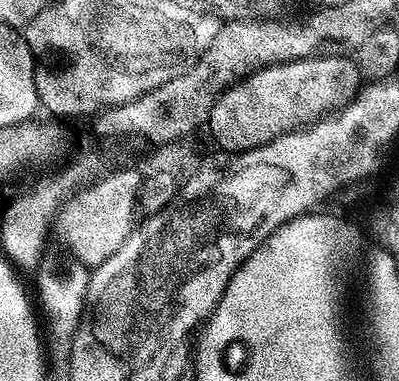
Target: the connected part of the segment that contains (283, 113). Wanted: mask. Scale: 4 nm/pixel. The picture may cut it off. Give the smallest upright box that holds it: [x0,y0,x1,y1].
[207,56,355,152]

